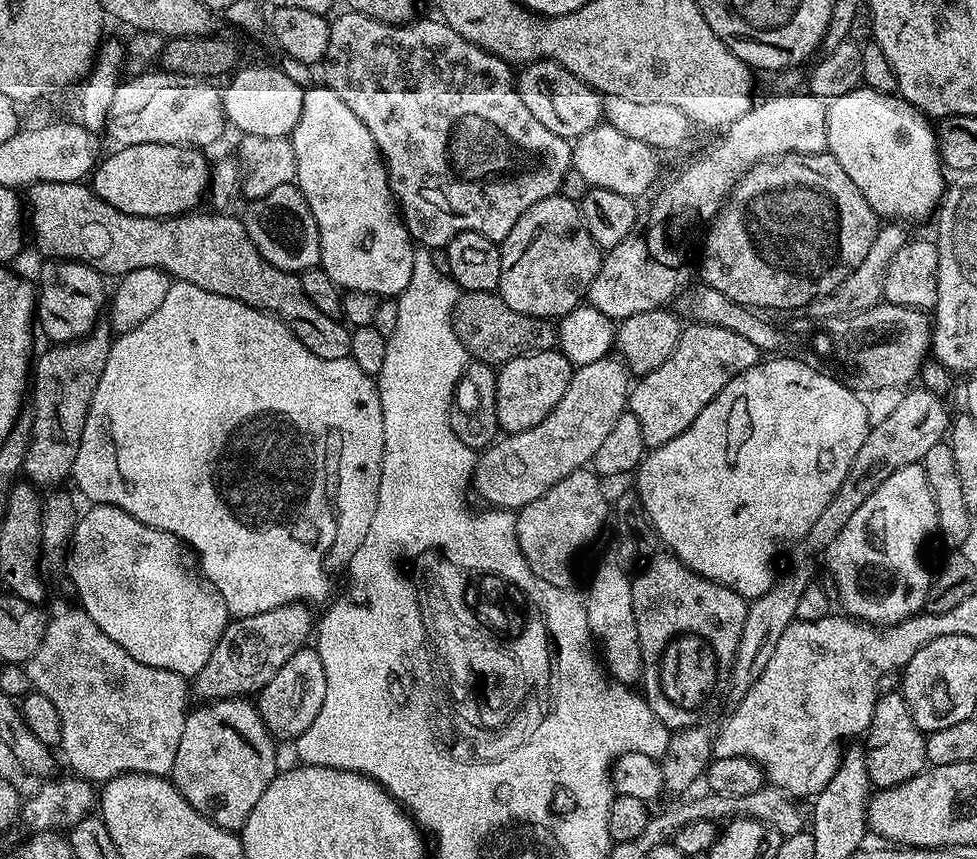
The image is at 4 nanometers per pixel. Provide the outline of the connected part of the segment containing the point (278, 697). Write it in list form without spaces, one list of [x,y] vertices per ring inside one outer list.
[[[305,646],[293,654],[290,662],[286,662],[286,666],[282,666],[282,670],[278,670],[278,674],[270,678],[270,682],[266,682],[255,705],[272,737],[280,742],[292,742],[304,733],[306,726],[310,726],[314,718],[318,718],[318,710],[322,710],[325,698],[326,669],[322,667],[322,658],[316,653],[315,647]]]

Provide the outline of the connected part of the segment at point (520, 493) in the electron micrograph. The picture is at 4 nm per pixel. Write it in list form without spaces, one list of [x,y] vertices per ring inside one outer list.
[[[615,355],[603,360],[579,365],[566,386],[558,406],[530,430],[522,430],[499,437],[491,446],[483,449],[476,461],[474,492],[485,500],[485,505],[496,510],[519,510],[542,498],[550,486],[562,482],[566,474],[591,465],[598,446],[602,446],[606,434],[614,422],[628,408],[630,373],[628,365]]]

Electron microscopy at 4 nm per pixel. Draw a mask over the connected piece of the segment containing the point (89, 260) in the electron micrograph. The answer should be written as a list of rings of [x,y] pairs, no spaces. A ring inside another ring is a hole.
[[[38,182],[26,188],[26,220],[30,225],[30,240],[36,243],[42,255],[48,256],[44,258],[76,260],[108,278],[119,278],[130,270],[146,266],[161,268],[176,280],[189,280],[194,286],[202,286],[202,290],[210,290],[210,294],[222,294],[246,306],[271,312],[296,335],[306,350],[310,350],[310,354],[318,358],[326,358],[330,362],[349,359],[351,331],[340,320],[330,318],[330,314],[322,314],[322,310],[306,298],[299,275],[270,266],[270,262],[258,254],[258,246],[250,242],[250,234],[246,234],[246,226],[239,215],[210,216],[204,211],[163,218],[135,216],[114,210],[110,202],[102,202],[102,198],[98,198],[98,194],[84,182]]]

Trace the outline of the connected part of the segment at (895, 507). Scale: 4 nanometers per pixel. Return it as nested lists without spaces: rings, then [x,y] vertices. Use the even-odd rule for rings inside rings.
[[[923,463],[911,464],[910,466],[902,466],[898,470],[894,470],[894,474],[890,474],[890,478],[886,478],[886,482],[882,482],[882,486],[878,486],[878,490],[874,490],[874,494],[870,494],[870,498],[866,498],[866,502],[862,502],[862,506],[858,506],[858,510],[854,510],[850,522],[846,522],[846,526],[842,526],[842,534],[838,534],[838,538],[834,538],[834,542],[829,546],[826,553],[828,559],[827,571],[836,581],[836,593],[838,604],[840,604],[845,613],[851,616],[853,620],[862,620],[865,624],[874,624],[883,626],[885,624],[897,624],[906,618],[917,615],[923,609],[926,602],[926,594],[932,585],[933,573],[928,572],[928,568],[924,565],[924,543],[937,531],[936,527],[936,507],[934,506],[934,494],[930,494],[930,482],[926,482],[926,470]]]

